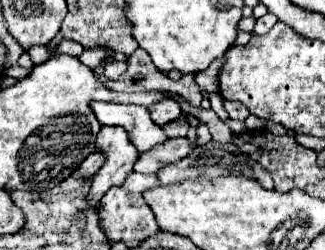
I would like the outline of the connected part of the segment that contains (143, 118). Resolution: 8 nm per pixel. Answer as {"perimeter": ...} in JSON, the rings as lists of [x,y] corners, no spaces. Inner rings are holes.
{"perimeter":[[[90,102],[92,112],[104,126],[122,126],[128,132],[130,142],[140,150],[150,150],[166,140],[164,130],[160,130],[148,114],[148,108],[136,104],[118,102]]]}

